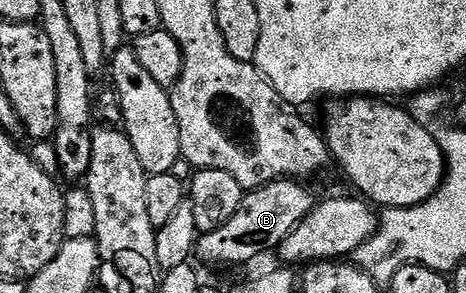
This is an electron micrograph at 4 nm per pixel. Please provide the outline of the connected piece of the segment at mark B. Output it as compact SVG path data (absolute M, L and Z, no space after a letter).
M275 179L263 187L250 188L237 205L237 213L221 229L200 234L198 258L207 263L251 263L262 251L274 252L315 207L317 196L307 186L297 179Z

